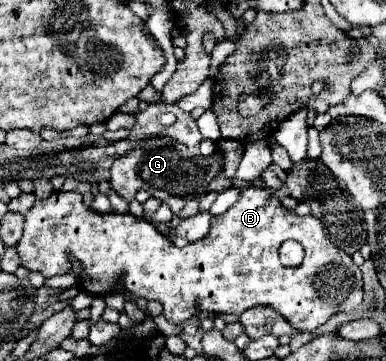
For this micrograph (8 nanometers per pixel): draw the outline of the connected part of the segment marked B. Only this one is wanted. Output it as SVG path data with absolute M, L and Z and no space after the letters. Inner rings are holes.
M259 186L239 188L239 200L225 214L211 218L209 234L197 242L189 242L183 248L171 244L171 240L167 240L151 222L143 218L115 212L99 214L83 204L83 196L79 192L53 192L49 198L37 200L25 214L25 232L17 244L17 252L25 268L39 270L47 278L69 272L69 258L77 258L83 268L81 286L93 296L111 292L115 280L123 278L125 272L125 290L131 290L145 300L161 302L163 316L173 324L189 320L197 308L205 312L225 312L239 316L247 308L269 306L279 312L295 330L315 332L335 314L353 312L363 302L363 278L359 266L355 266L351 256L325 236L321 220L313 214L299 216L295 210L285 208L269 188ZM285 240L297 240L303 246L305 258L301 266L287 268L279 262L279 246Z

